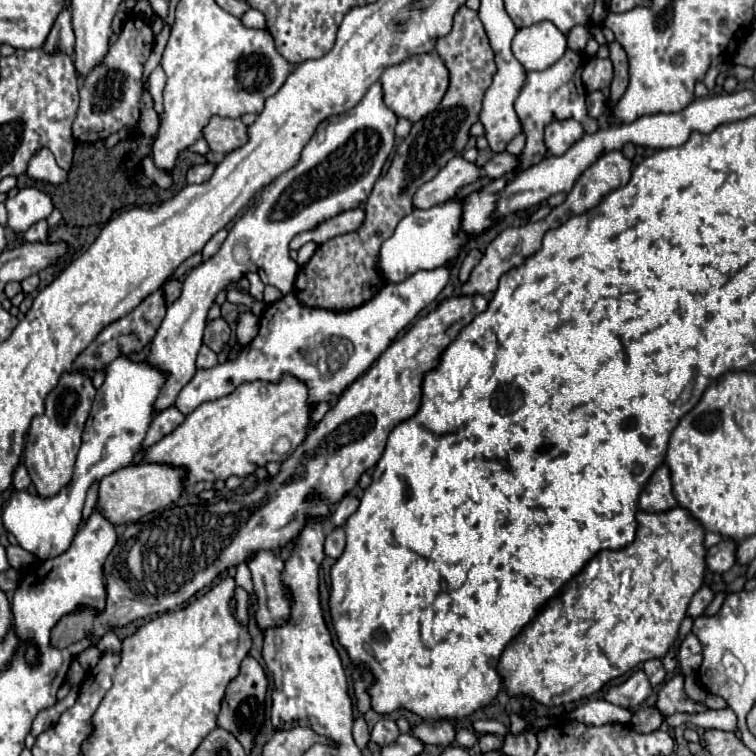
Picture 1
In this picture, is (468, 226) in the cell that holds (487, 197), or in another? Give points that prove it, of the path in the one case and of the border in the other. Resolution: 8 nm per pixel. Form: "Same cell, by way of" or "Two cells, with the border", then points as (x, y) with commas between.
Same cell, by way of (480, 212)

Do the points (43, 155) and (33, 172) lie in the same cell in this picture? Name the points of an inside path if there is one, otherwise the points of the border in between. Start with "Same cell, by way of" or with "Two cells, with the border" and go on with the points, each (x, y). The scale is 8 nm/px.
Same cell, by way of (37, 164)

